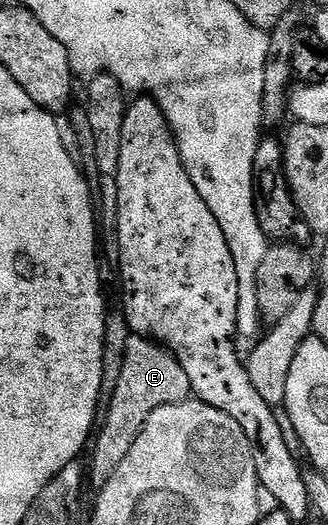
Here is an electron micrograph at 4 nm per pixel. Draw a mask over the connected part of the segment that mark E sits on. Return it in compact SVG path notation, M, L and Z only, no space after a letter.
M131 334L124 353L124 370L120 373L120 381L116 381L116 393L112 393L112 405L108 405L108 413L101 416L92 443L94 460L90 467L88 463L89 482L95 483L98 489L105 486L112 473L120 469L120 461L128 457L128 449L136 445L136 437L140 437L148 417L152 417L156 409L164 409L164 405L187 402L191 395L188 373L180 369L180 361L176 361L174 354L152 339Z

